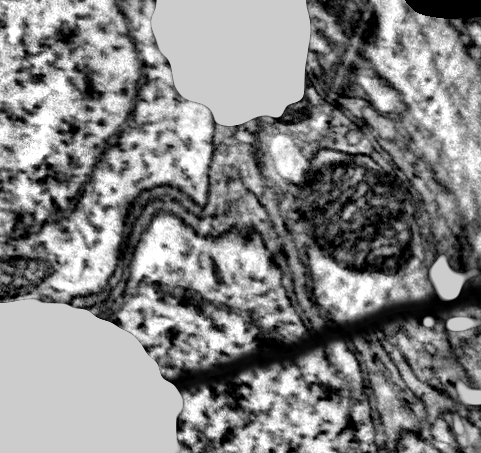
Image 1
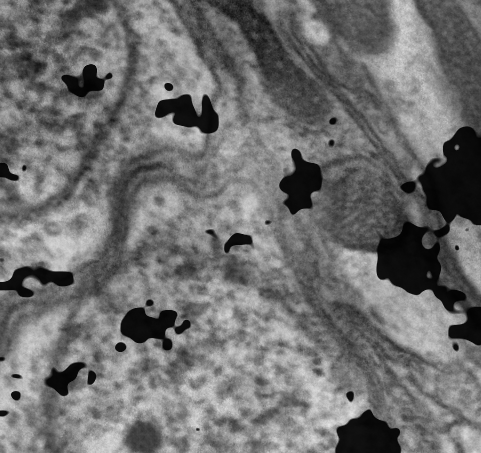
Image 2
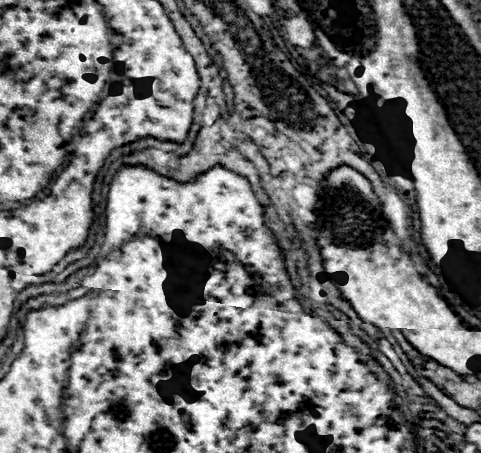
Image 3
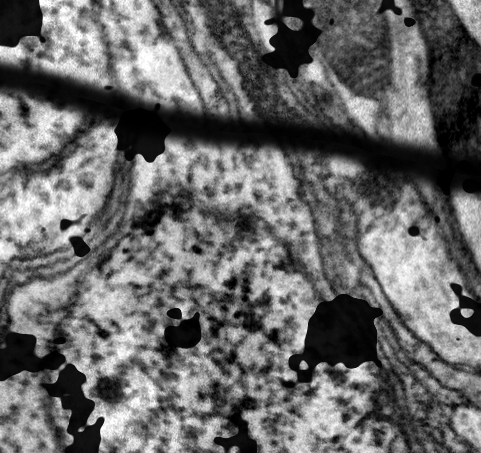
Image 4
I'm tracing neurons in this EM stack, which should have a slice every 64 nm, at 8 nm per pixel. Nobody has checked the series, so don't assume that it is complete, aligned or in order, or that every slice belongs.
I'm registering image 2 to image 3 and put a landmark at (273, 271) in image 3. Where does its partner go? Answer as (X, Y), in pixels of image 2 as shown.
(291, 273)

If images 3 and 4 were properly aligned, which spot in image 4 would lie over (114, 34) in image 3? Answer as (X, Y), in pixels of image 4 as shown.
(123, 75)

